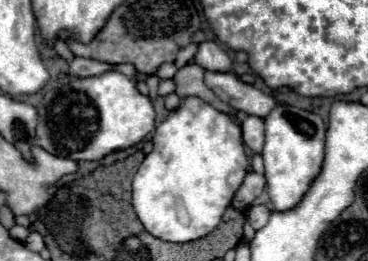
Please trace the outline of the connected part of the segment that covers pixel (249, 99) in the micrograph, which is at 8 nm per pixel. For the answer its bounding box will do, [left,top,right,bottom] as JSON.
[204,73,276,119]

